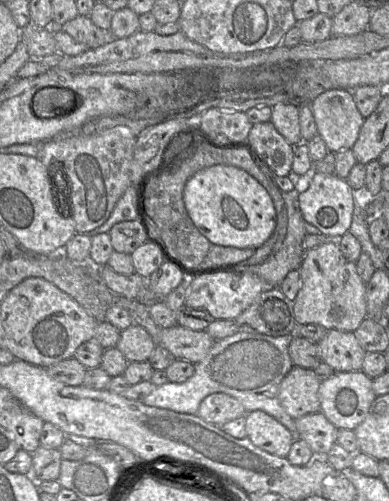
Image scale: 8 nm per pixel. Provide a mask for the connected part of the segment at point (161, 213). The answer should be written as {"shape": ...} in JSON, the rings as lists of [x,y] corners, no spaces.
{"shape":[[[201,144],[199,147],[194,146],[194,151],[186,159],[181,160],[176,169],[151,179],[146,187],[145,208],[148,217],[156,224],[168,252],[187,266],[231,266],[248,259],[256,251],[254,248],[236,248],[212,244],[200,233],[187,213],[183,200],[186,182],[199,170],[220,164],[235,166],[246,171],[262,184],[270,194],[270,187],[274,185],[263,169],[254,163],[245,149],[222,149],[208,144]]]}

